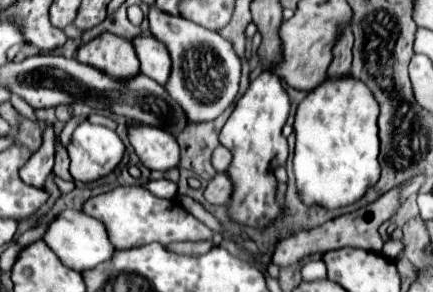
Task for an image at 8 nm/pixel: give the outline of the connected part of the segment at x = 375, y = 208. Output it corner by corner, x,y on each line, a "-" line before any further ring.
393,187
391,191
387,191
385,195
381,195
375,203
369,203
367,207
361,207
359,211
335,217
315,229
309,231
301,231
295,237
287,237
283,241
279,241
279,245
275,247
273,253
273,263
277,263
279,267
285,265
293,265
299,259
307,257
307,255
315,255
315,253
323,253
323,251
331,251
331,249
341,249
341,247
359,247
359,249
367,249
367,251
377,251
381,253
383,247
383,239
379,235
379,227
393,219
393,215
397,213
397,209
401,207
401,187

